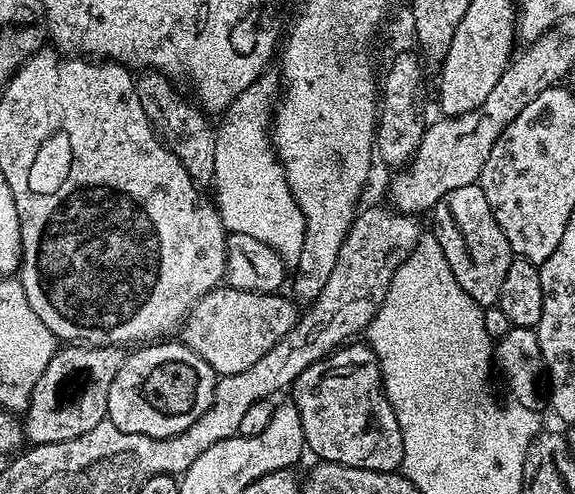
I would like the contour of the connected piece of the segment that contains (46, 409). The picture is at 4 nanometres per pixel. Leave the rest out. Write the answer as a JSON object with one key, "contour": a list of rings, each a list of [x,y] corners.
{"contour":[[[70,342],[59,347],[30,395],[30,405],[20,424],[25,439],[31,445],[68,442],[80,434],[88,434],[92,426],[103,424],[107,419],[108,390],[123,359],[123,349],[118,346]]]}

